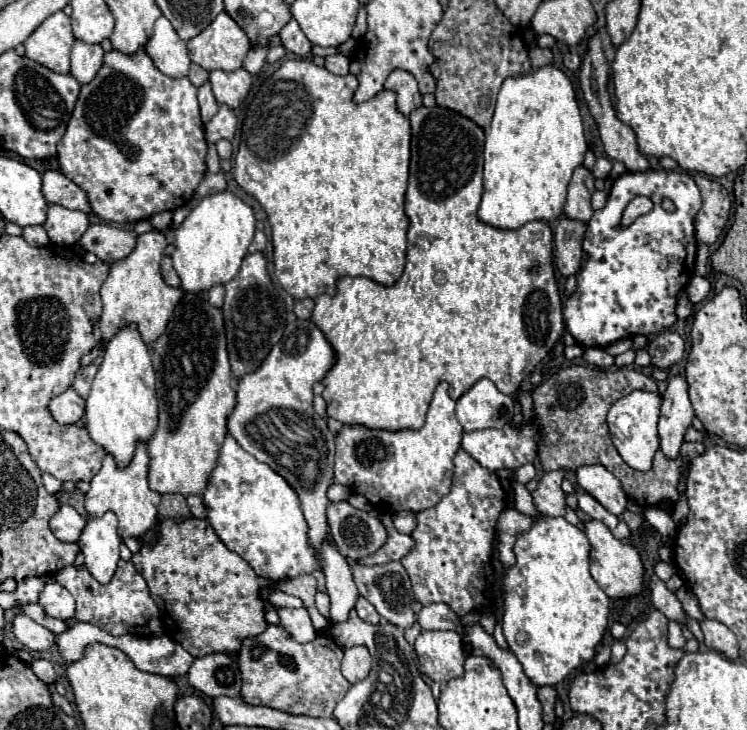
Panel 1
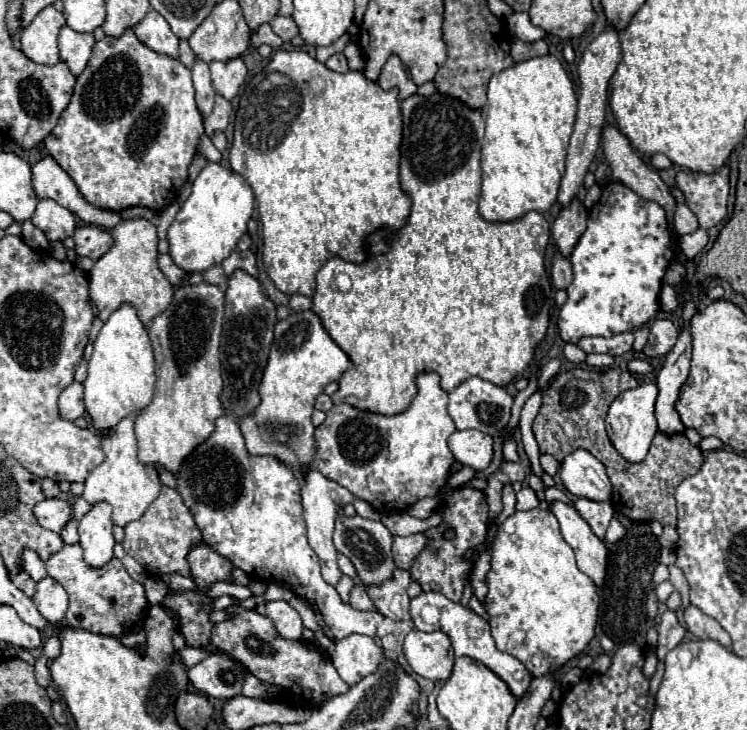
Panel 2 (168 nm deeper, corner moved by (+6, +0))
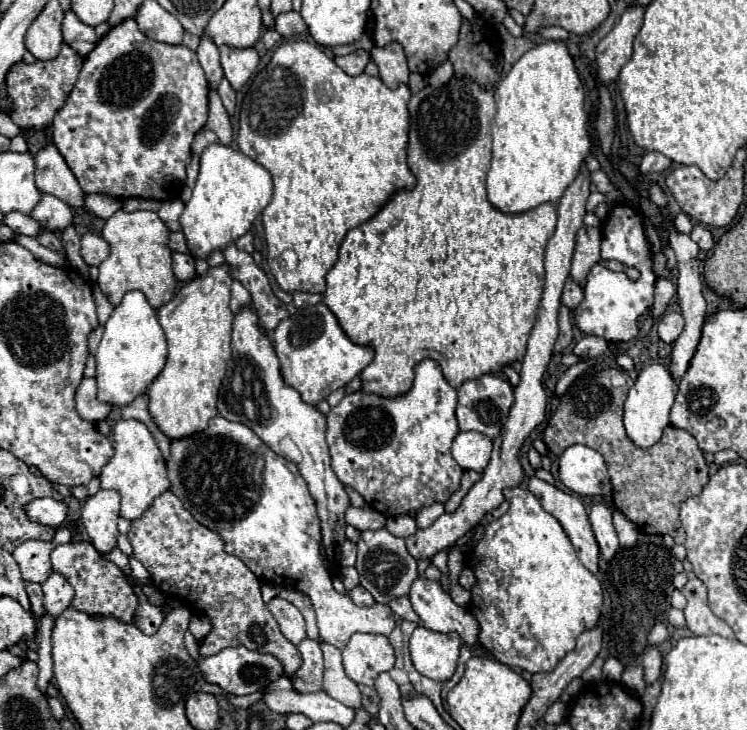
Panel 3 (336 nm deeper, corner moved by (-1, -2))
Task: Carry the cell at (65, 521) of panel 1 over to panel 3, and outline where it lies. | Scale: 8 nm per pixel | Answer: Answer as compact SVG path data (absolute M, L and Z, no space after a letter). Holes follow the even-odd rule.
M37 498L31 504L27 504L25 510L33 522L39 522L51 528L59 528L67 518L67 504L57 502L53 498Z

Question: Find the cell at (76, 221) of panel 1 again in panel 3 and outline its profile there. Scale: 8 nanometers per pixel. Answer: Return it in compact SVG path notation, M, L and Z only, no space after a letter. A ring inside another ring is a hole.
M43 194L41 202L33 208L31 216L39 224L43 224L47 230L61 230L63 232L67 226L73 224L71 208L51 194Z

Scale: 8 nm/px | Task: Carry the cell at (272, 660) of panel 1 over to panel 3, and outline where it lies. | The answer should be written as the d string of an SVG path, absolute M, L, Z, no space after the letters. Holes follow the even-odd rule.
M171 490L161 494L139 520L131 522L131 530L129 530L127 538L133 546L133 556L147 568L147 572L151 574L151 582L165 598L179 598L183 604L191 604L193 610L203 610L203 614L211 618L213 630L199 644L199 652L203 658L213 656L215 652L221 652L227 646L245 646L255 652L275 656L283 664L283 672L289 678L299 670L301 654L299 654L297 646L293 646L291 642L285 640L285 636L279 630L279 624L267 610L267 606L261 598L259 578L239 558L227 554L223 550L221 536L217 532L211 532L203 524L199 524L185 510L183 502Z

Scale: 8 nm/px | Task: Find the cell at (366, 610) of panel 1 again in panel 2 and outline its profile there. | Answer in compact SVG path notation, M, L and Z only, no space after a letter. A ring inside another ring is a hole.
M356 582L356 586L350 592L350 606L356 610L374 610L374 604L366 592L366 586L362 582Z

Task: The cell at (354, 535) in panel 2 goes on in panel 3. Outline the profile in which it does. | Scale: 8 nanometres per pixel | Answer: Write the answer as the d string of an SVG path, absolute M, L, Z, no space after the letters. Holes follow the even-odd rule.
M385 528L381 530L363 530L357 540L357 564L361 586L371 592L371 596L387 604L389 600L403 596L409 592L413 580L417 578L417 560L405 550L405 540L389 534Z

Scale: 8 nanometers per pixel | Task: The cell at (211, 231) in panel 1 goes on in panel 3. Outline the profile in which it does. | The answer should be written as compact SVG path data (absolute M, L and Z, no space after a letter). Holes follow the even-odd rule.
M211 144L201 154L201 170L191 200L181 214L181 230L189 254L207 258L215 250L225 250L231 242L249 232L255 218L269 204L273 194L271 174L249 156L223 144Z

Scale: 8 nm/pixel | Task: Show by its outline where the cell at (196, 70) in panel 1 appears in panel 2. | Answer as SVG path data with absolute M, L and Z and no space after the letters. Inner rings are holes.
M180 40L180 60L182 60L184 66L188 66L188 68L192 68L192 64L194 64L194 60L196 60L196 54L192 52L192 48L188 46L186 40Z

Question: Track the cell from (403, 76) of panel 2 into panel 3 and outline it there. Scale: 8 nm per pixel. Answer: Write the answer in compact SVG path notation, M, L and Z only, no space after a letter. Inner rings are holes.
M391 42L383 48L375 46L371 50L371 56L379 66L379 78L385 86L397 88L399 84L409 84L409 66L401 44Z

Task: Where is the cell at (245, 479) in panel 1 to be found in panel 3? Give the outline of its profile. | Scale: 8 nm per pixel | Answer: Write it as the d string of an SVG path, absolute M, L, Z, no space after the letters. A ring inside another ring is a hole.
M223 416L211 418L207 430L171 442L171 460L167 462L167 472L171 480L171 492L175 492L175 496L197 522L211 528L225 540L227 554L237 556L261 582L277 588L293 588L309 596L317 614L319 634L327 644L333 644L341 650L355 632L383 636L393 632L397 620L387 604L359 608L353 604L349 594L341 594L333 588L319 548L319 518L315 516L315 504L311 496L307 496L305 480L299 476L299 470L295 464L291 464L291 460L275 456L275 452L271 452L271 448L267 448L267 444L263 444L259 436L251 432L251 428L239 422L229 422Z

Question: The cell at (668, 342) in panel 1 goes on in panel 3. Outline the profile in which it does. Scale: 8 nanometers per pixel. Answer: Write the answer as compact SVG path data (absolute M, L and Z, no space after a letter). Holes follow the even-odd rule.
M667 312L661 320L659 320L659 338L667 344L673 344L683 332L683 316L681 314L673 314Z

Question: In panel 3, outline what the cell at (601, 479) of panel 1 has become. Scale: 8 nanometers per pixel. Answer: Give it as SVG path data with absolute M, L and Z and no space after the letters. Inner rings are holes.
M583 444L569 446L559 460L561 482L581 496L609 496L611 480L603 456Z

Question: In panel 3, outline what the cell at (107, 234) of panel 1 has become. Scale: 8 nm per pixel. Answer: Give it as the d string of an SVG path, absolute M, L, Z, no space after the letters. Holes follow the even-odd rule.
M87 232L81 238L81 256L89 266L99 266L109 256L109 244L103 240L103 236Z

